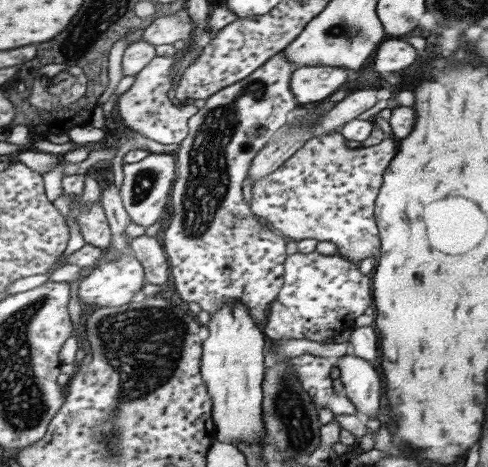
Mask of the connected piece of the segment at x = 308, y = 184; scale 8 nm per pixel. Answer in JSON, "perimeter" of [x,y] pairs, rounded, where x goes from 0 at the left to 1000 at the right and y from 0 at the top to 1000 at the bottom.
{"perimeter":[[[693,283],[631,298],[574,358],[514,396],[510,445],[518,460],[537,465],[566,495],[574,495],[580,510],[605,518],[615,512],[672,516],[689,525],[693,546],[734,563],[777,535],[779,510],[764,463],[764,435],[783,392],[783,375],[814,323],[816,300],[799,291],[773,310],[727,319],[713,319],[705,304]]]}

